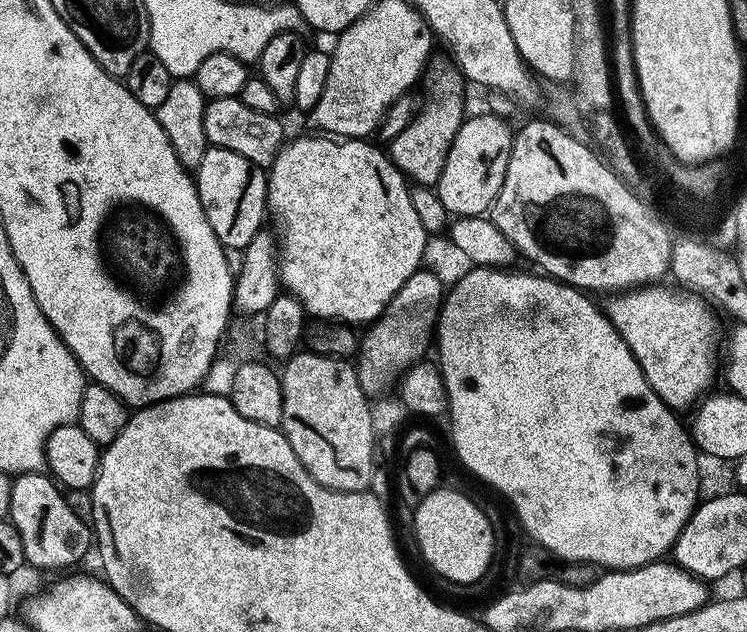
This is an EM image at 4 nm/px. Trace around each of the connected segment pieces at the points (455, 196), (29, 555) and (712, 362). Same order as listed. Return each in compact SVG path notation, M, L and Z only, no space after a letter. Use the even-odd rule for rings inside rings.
M469 115L461 124L450 146L450 154L446 154L446 166L442 166L442 174L434 185L435 194L442 206L446 206L448 213L456 218L485 215L498 198L506 178L514 132L508 129L509 121L505 117L485 115Z
M43 471L17 475L12 484L10 508L10 519L22 538L24 559L29 565L33 564L36 568L68 568L78 563L88 551L93 551L93 529L70 510L67 495L51 475Z
M641 286L609 295L606 315L630 346L654 394L669 408L681 410L713 391L716 363L722 360L722 336L720 340L716 333L713 305L704 296L680 286L660 287L664 286Z

